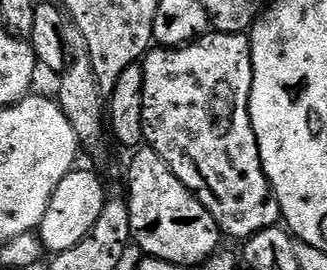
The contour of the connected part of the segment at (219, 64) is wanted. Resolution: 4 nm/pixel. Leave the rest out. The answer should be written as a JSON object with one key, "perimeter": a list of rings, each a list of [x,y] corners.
{"perimeter":[[[211,32],[205,34],[203,38],[198,38],[188,46],[176,46],[173,48],[154,48],[145,55],[141,63],[144,72],[144,136],[145,145],[151,150],[155,150],[159,156],[172,168],[172,172],[181,180],[195,196],[208,208],[208,212],[218,222],[218,228],[227,239],[239,238],[245,240],[256,232],[267,230],[279,225],[282,218],[282,209],[278,203],[278,197],[274,195],[274,189],[270,187],[268,176],[262,167],[260,160],[260,148],[256,140],[256,132],[252,128],[250,119],[250,93],[252,92],[252,80],[254,79],[254,69],[252,68],[252,52],[250,51],[250,40],[246,34],[223,34],[221,32]]]}

